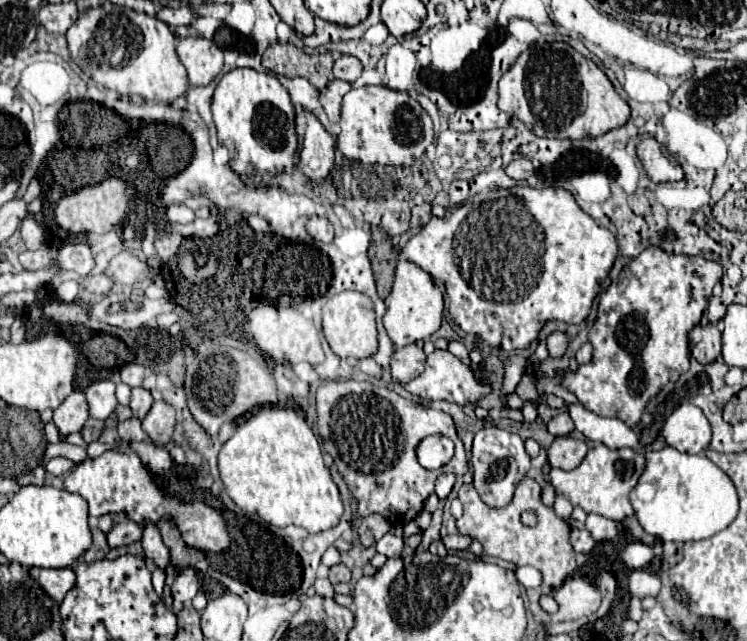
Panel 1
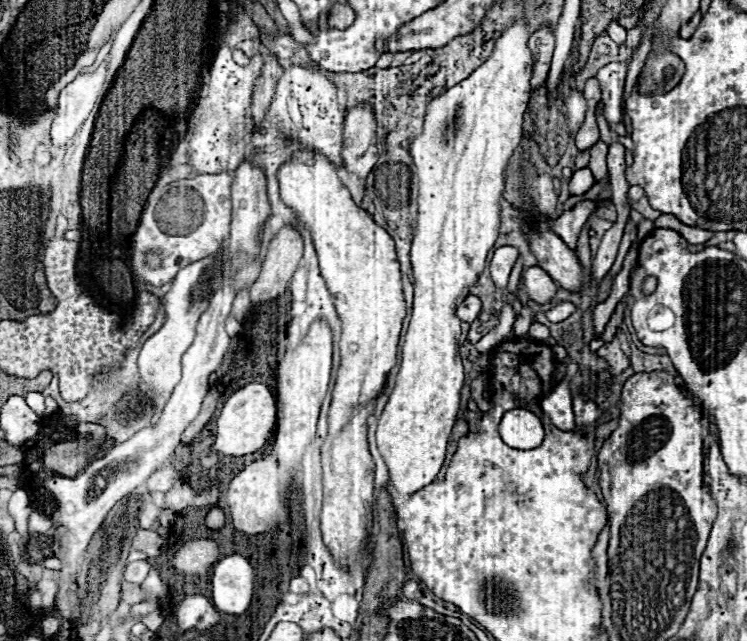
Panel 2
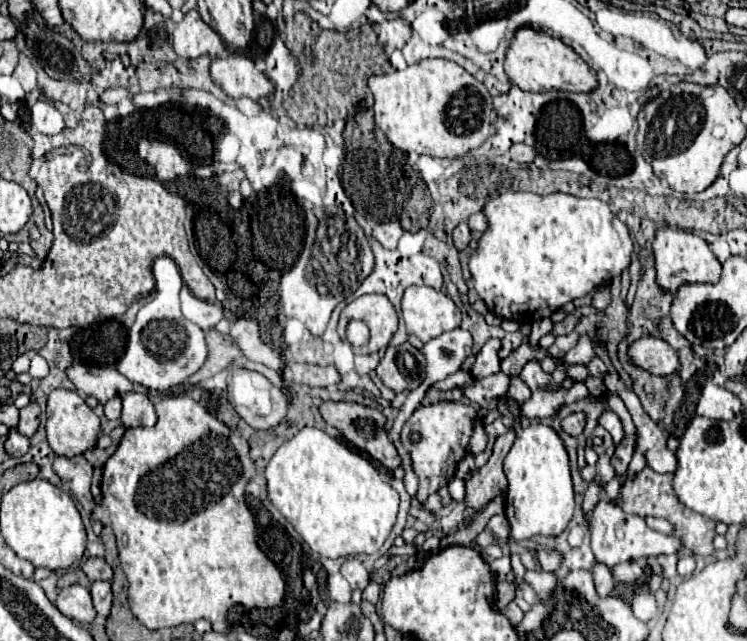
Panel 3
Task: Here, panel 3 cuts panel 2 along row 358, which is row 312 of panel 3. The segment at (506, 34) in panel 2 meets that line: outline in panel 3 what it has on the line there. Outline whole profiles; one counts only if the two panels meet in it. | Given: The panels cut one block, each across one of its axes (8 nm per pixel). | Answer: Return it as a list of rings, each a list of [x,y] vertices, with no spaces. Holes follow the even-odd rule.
[[[408,286],[402,296],[402,318],[406,330],[428,342],[460,326],[460,310],[444,292],[430,286]]]

